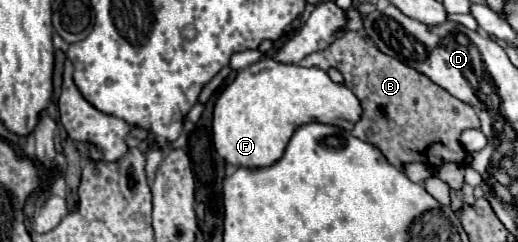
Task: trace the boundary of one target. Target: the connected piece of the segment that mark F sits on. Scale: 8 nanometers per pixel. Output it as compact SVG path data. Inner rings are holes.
M266 57L242 71L224 87L212 119L212 139L218 155L232 167L270 167L284 155L288 139L304 123L324 123L350 131L362 115L356 95L334 83L326 71L276 63Z

